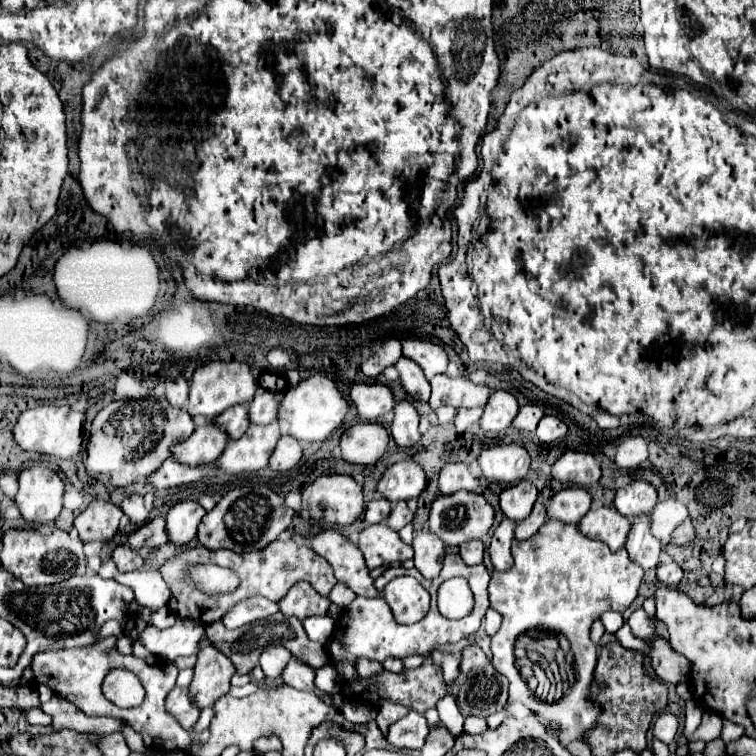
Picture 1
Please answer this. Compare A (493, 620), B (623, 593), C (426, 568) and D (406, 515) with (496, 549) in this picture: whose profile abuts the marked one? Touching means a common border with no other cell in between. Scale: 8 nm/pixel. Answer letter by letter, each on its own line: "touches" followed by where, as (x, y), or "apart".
A: apart
B: touches (511, 556)
C: apart
D: apart

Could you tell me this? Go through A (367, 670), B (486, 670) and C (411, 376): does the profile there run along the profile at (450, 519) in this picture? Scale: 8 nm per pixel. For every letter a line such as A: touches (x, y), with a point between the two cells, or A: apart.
A: apart
B: apart
C: apart

